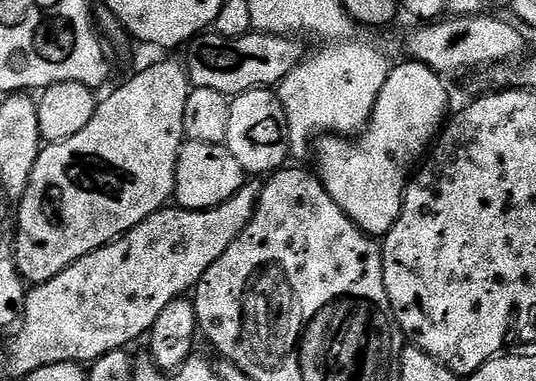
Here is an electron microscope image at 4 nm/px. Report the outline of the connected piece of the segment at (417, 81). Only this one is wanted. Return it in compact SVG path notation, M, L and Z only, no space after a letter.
M404 62L391 69L372 110L371 120L359 140L341 135L323 135L316 144L319 166L316 170L328 195L342 208L344 215L372 238L383 238L397 222L411 176L417 164L425 157L424 152L427 148L429 151L435 138L441 133L450 112L443 77L421 62Z

